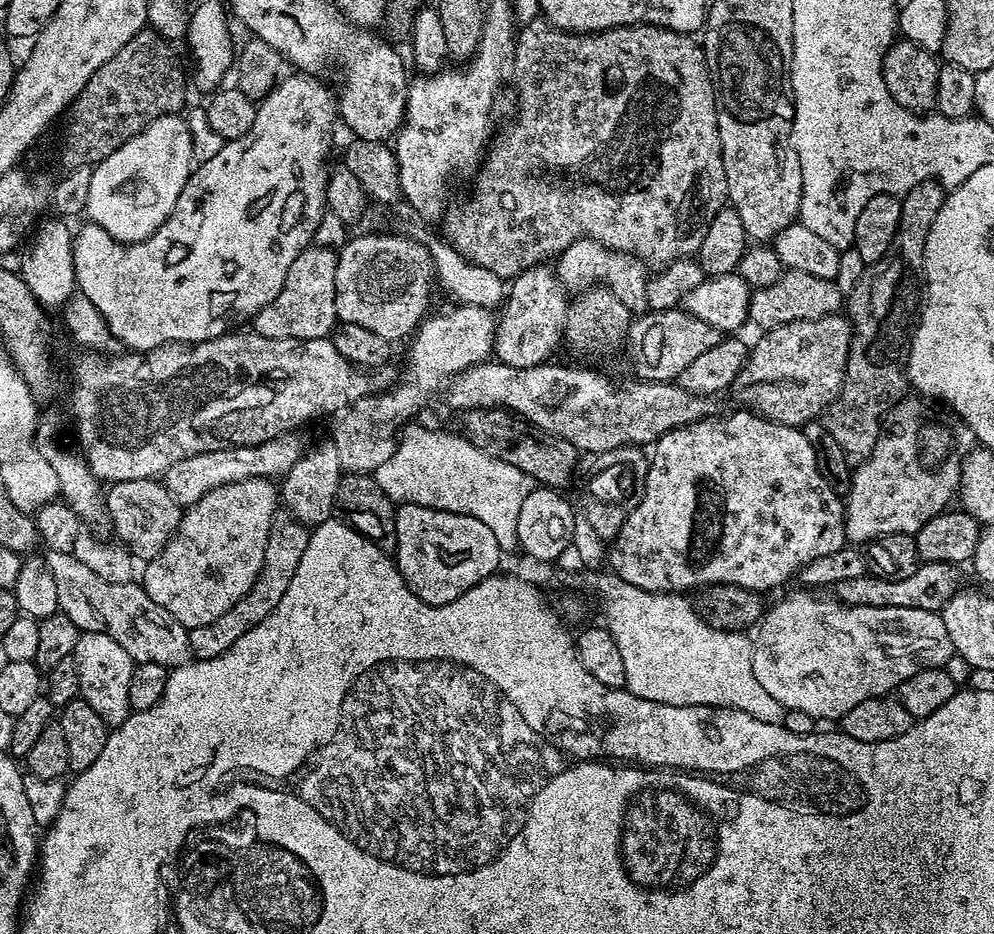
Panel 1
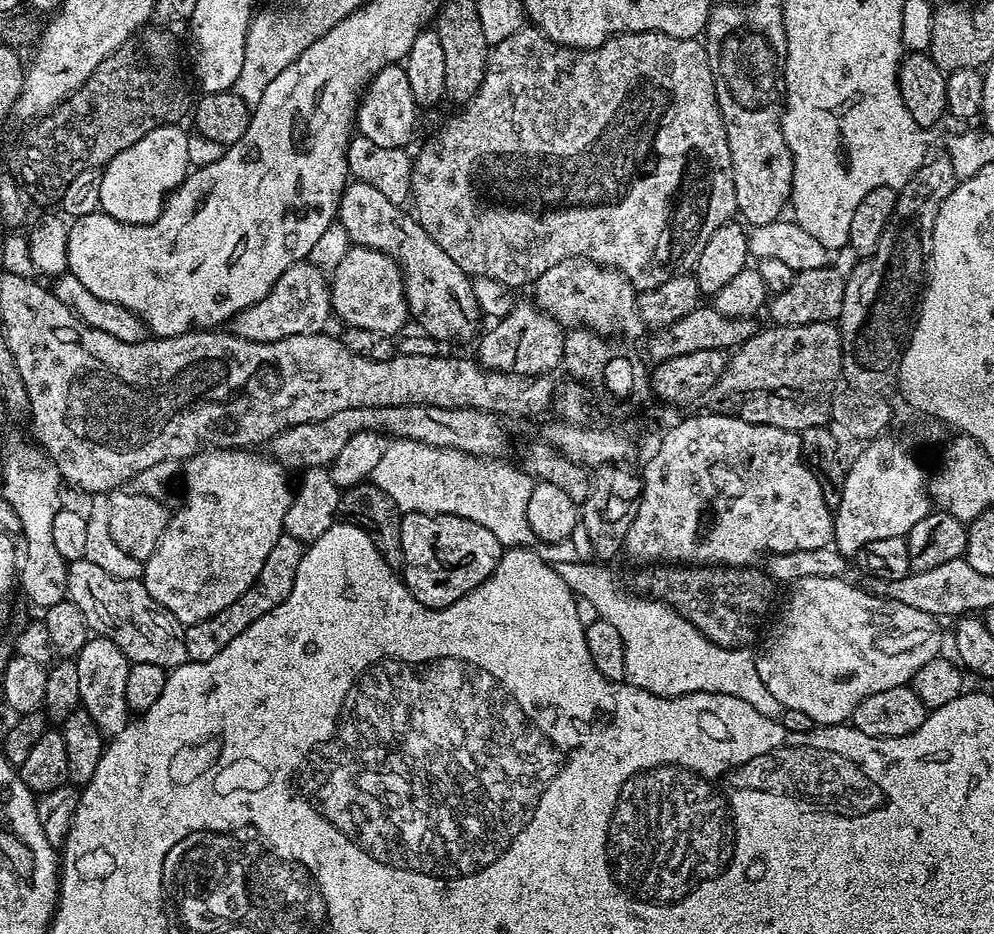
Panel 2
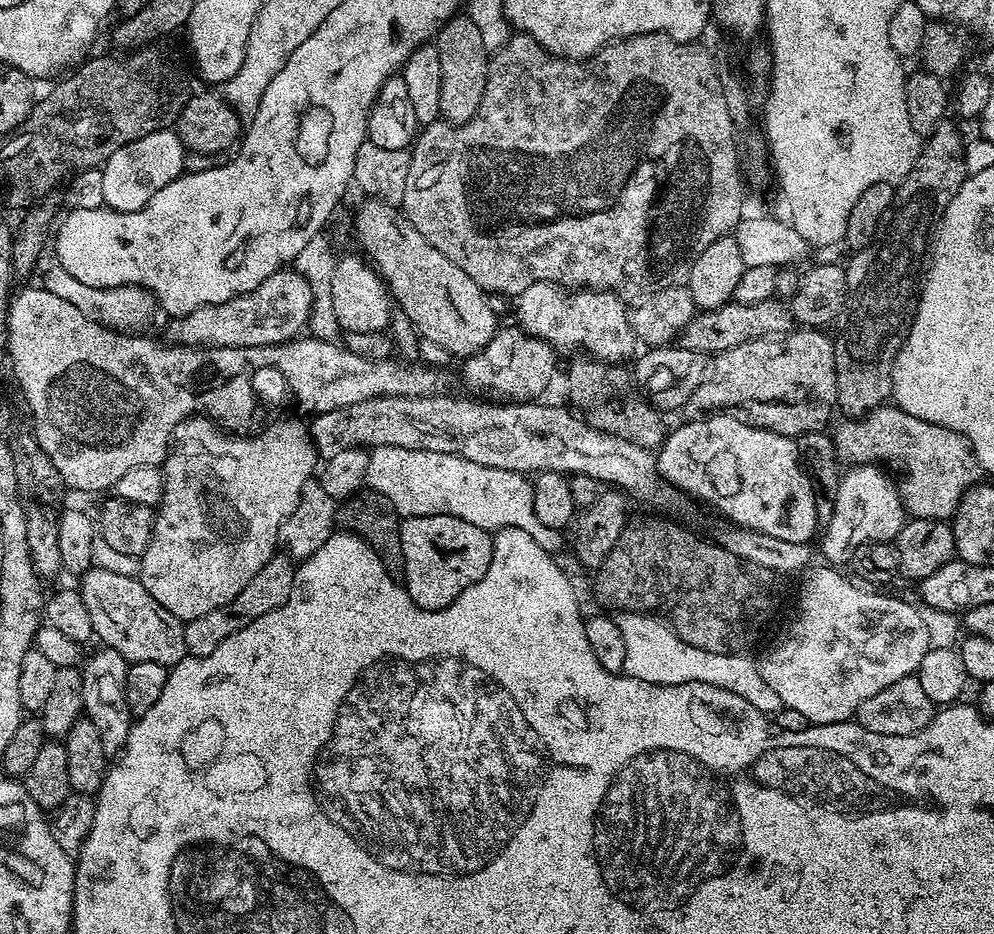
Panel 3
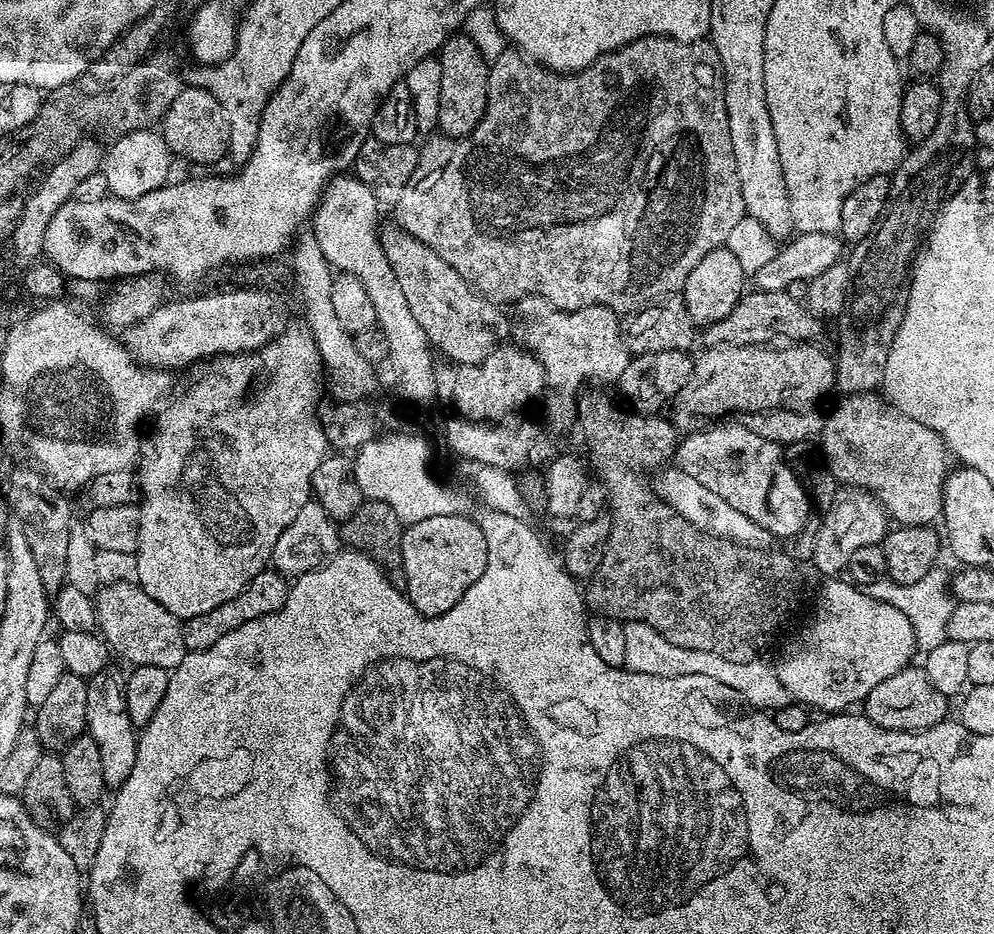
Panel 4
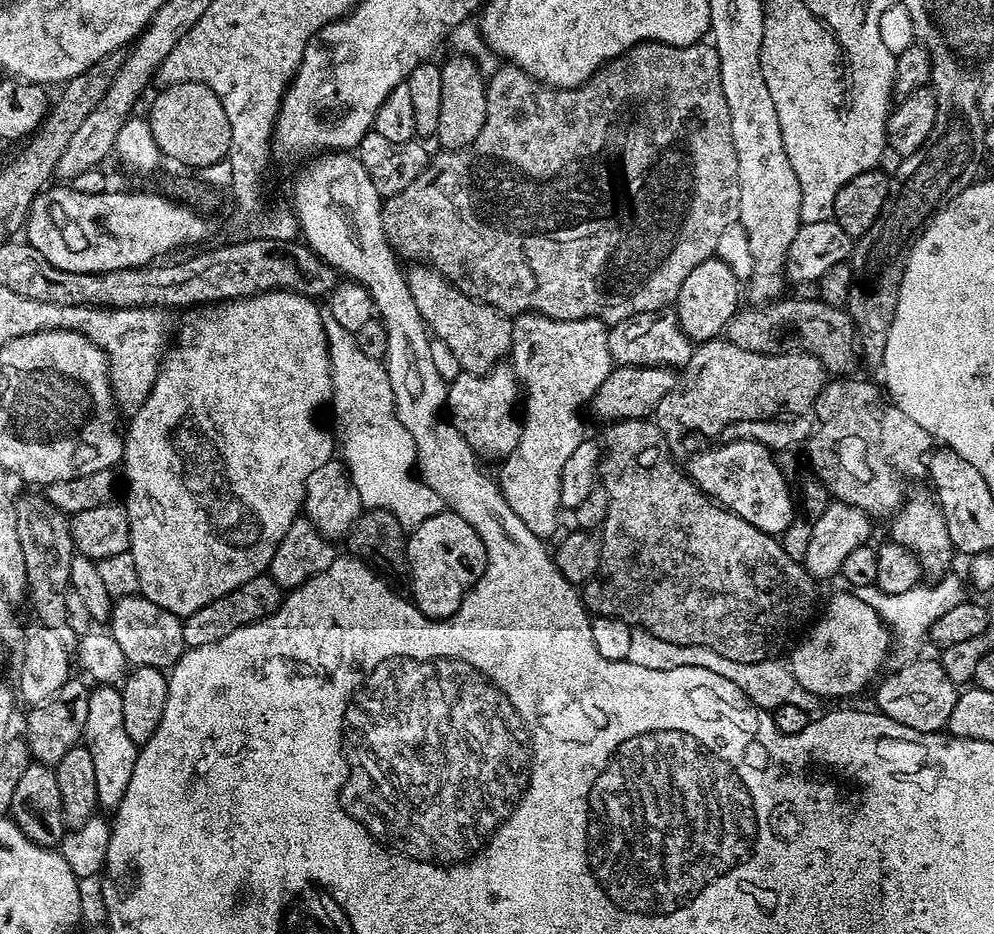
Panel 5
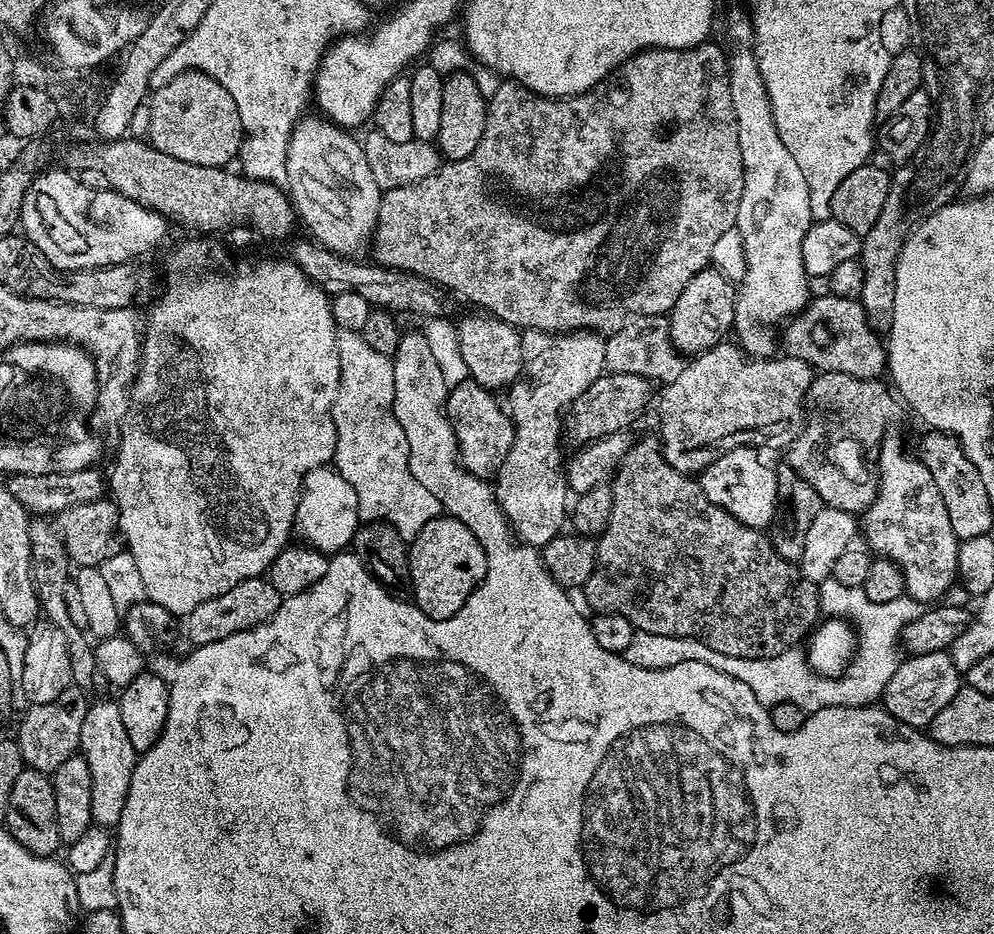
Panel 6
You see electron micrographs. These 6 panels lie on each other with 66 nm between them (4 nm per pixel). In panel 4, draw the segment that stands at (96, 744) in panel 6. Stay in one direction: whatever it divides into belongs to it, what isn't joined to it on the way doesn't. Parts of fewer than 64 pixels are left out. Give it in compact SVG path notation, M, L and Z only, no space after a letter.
M115 666L104 668L98 674L87 677L86 690L86 732L98 742L98 750L102 757L102 778L109 789L120 788L130 770L134 770L136 757L137 729L132 727L130 714L126 710L126 690L124 689L125 673L119 672Z

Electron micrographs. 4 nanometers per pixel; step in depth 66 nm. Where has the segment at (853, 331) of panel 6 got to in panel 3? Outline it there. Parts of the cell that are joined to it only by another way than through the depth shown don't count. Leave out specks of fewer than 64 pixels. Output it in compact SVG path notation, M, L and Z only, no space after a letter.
M773 298L753 304L729 302L709 312L697 311L680 333L678 344L686 350L715 354L730 350L734 346L742 346L742 342L750 342L763 336L783 336L784 333L793 331L793 328L792 313L779 299Z

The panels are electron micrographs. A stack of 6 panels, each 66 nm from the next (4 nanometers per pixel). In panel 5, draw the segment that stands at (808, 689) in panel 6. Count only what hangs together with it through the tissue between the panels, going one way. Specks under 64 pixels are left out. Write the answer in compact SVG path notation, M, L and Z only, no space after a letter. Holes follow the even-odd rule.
M945 574L935 582L925 583L923 586L917 586L906 590L903 594L886 594L878 590L875 586L862 586L855 589L855 595L872 607L884 621L890 626L891 635L898 641L913 640L914 643L920 644L923 640L929 639L934 622L946 614L954 606L965 603L964 588L966 584L963 579L960 580L953 574ZM643 630L633 631L630 638L630 654L628 659L638 666L646 666L650 670L675 670L678 666L702 666L706 670L714 670L714 674L722 674L722 678L730 678L738 690L745 692L759 708L769 710L789 704L802 706L809 710L815 709L818 697L807 692L796 681L795 674L787 663L779 664L779 659L763 660L757 664L746 662L730 662L730 658L722 658L722 654L714 654L709 648L698 646L678 646L674 642L662 642L662 638L654 638L654 634Z

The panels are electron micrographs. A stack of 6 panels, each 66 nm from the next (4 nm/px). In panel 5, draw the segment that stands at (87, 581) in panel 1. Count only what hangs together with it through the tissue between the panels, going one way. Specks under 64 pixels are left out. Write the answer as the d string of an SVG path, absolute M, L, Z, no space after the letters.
M139 594L119 597L113 603L110 631L114 642L122 646L122 654L126 654L132 666L154 666L168 670L179 662L186 651L181 617L170 614L170 610L162 610L162 606L154 606L154 602Z

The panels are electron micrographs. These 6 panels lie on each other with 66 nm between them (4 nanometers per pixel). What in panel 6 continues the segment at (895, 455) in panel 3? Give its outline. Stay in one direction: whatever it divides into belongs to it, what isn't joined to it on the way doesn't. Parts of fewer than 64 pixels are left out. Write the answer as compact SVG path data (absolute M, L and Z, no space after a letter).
M820 372L813 375L812 385L804 399L806 405L804 428L798 434L798 438L794 438L794 442L788 445L786 463L802 478L806 478L806 482L810 482L814 490L818 490L818 498L822 498L822 502L829 508L862 514L874 502L878 491L878 480L873 469L871 472L867 462L864 461L864 451L867 448L875 449L884 439L886 435L884 427L891 422L897 404L889 385L887 383L884 385L884 382L880 378L867 380L837 372Z

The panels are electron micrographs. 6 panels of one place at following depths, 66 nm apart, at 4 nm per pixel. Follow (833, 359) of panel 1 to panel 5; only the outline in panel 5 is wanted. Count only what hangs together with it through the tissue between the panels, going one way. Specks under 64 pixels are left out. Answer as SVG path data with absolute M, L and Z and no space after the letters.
M726 338L705 340L697 343L692 350L690 362L679 373L674 390L658 402L654 419L656 425L662 430L662 434L668 443L668 451L673 457L684 456L691 458L701 451L700 436L704 442L719 442L724 436L724 430L718 430L730 420L738 418L752 418L752 422L760 422L760 416L774 412L784 402L786 406L794 406L794 410L804 410L810 400L816 400L826 383L826 370L822 362L816 356L805 352L793 352L785 350L778 354L762 354L742 350L742 346L734 346Z

